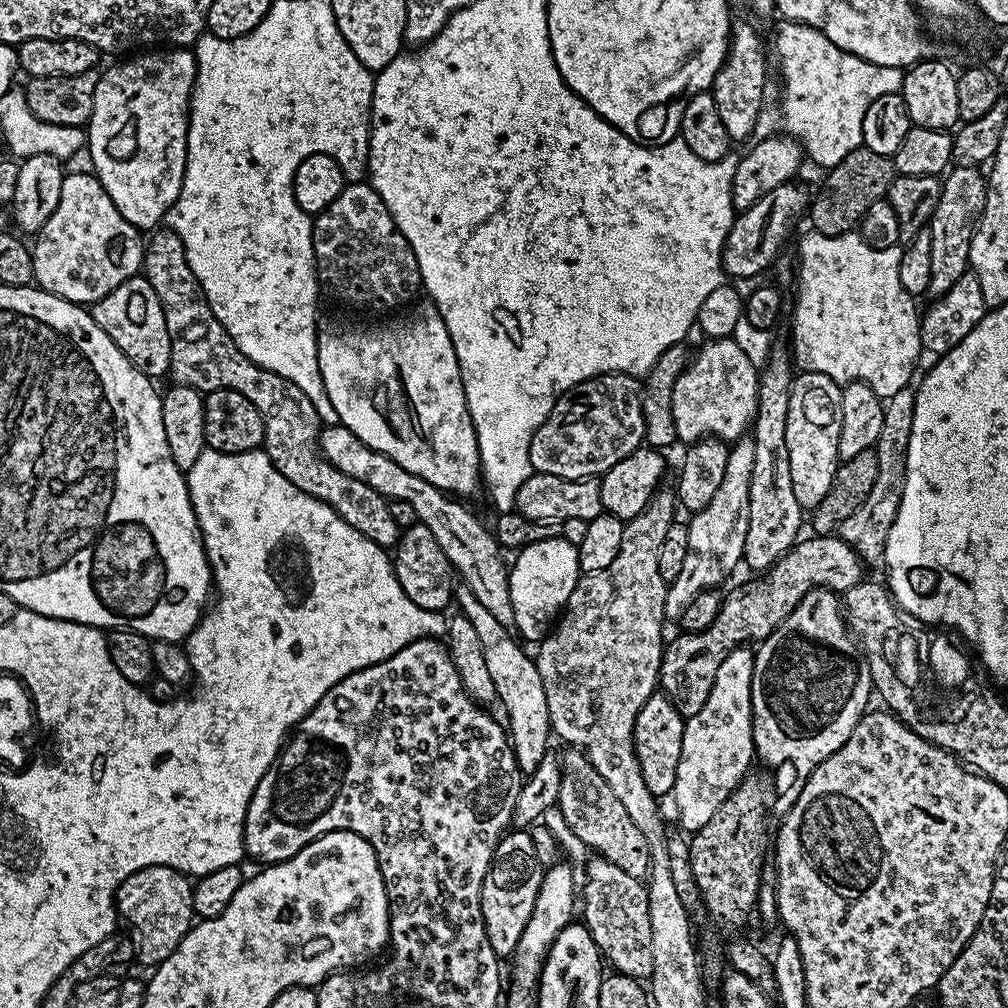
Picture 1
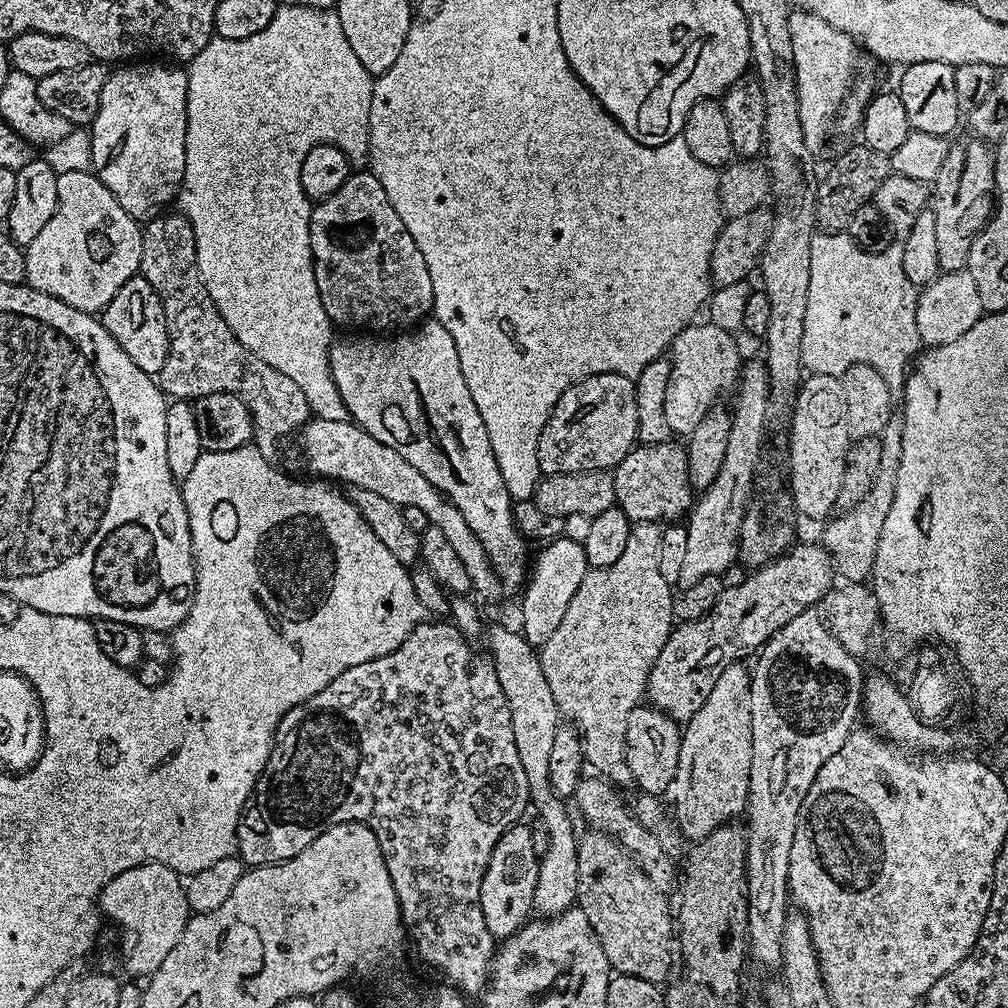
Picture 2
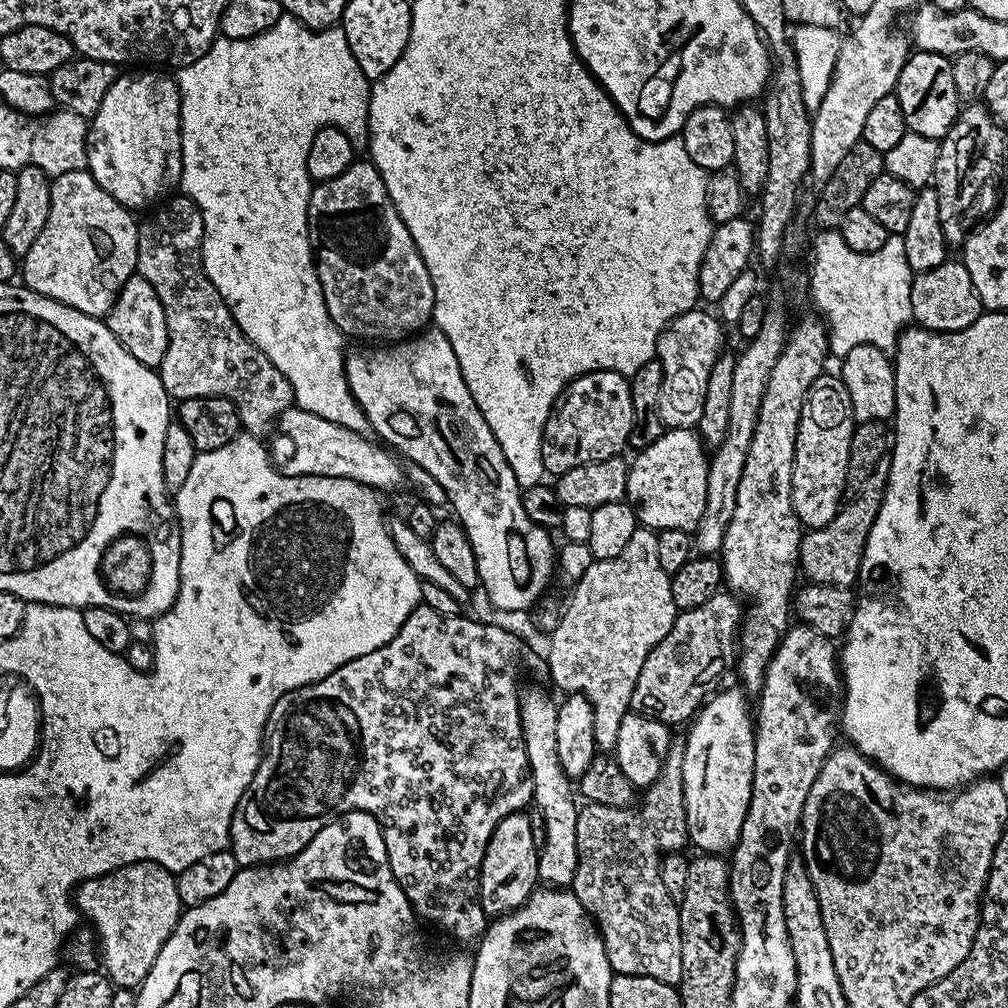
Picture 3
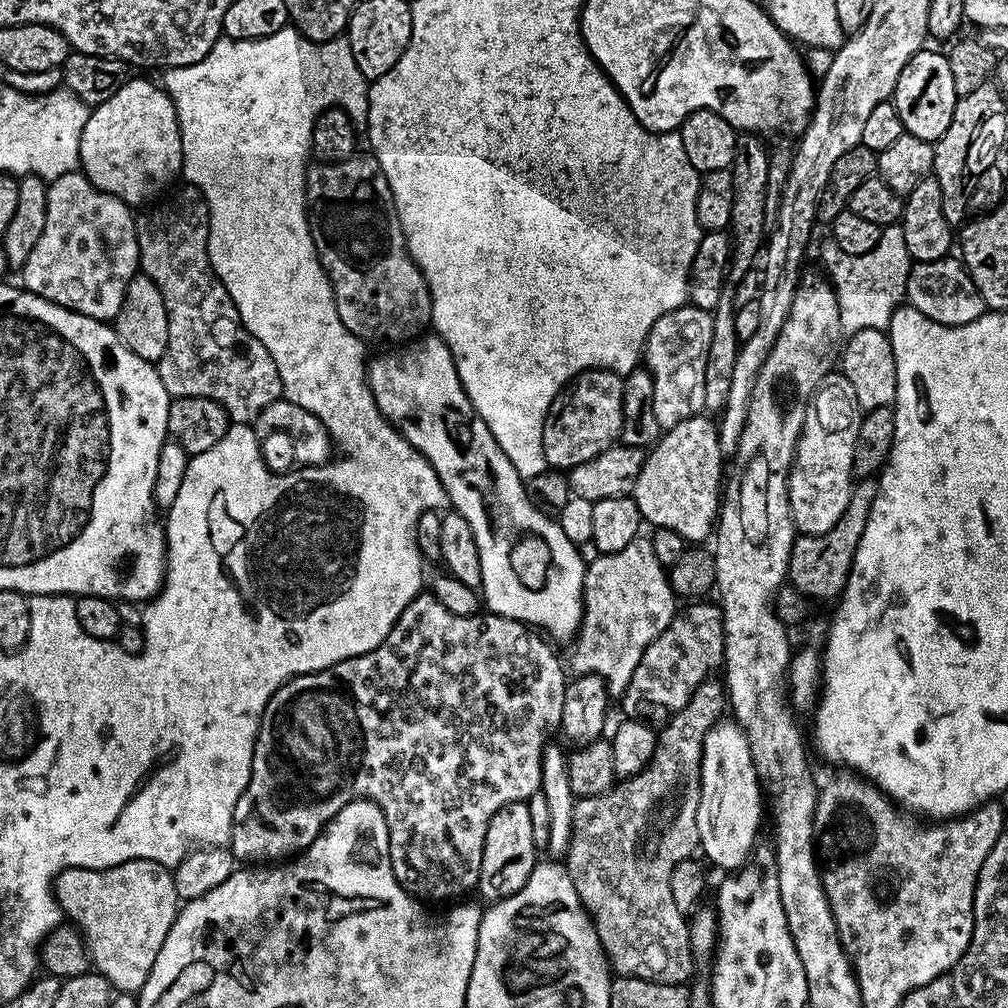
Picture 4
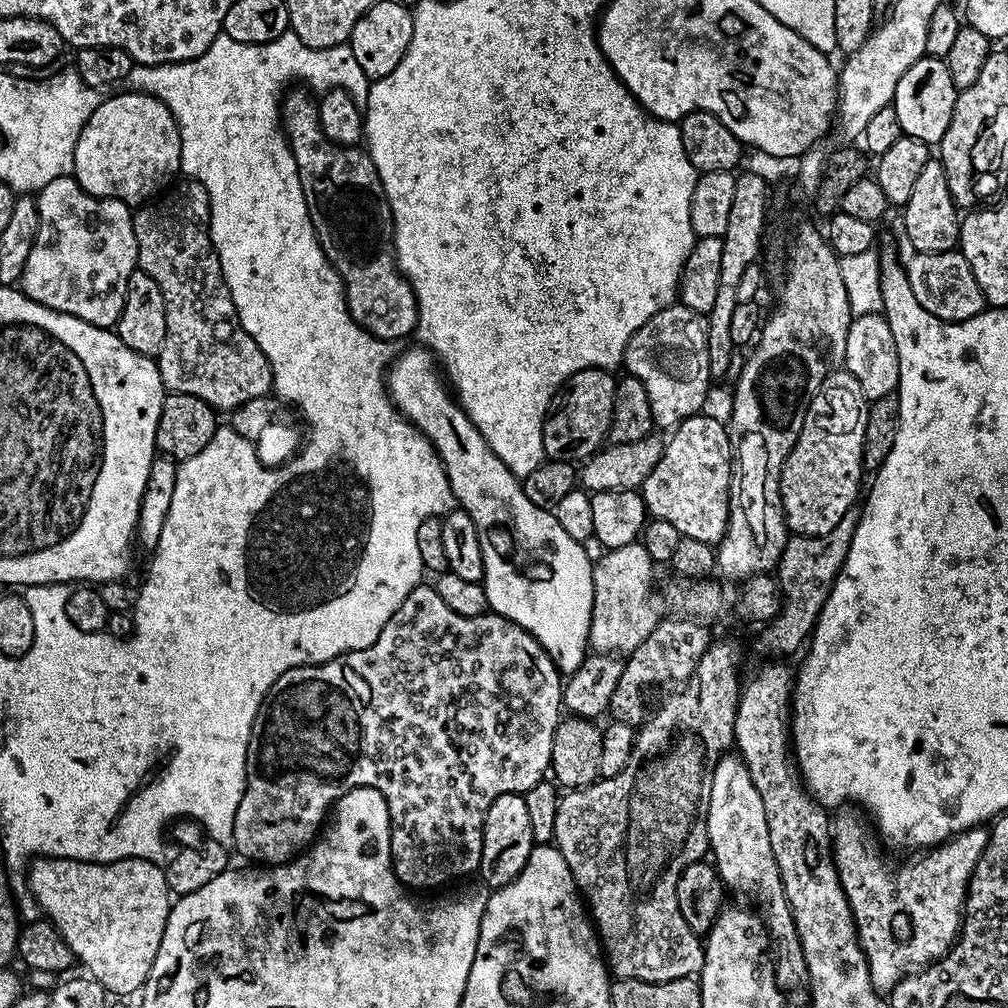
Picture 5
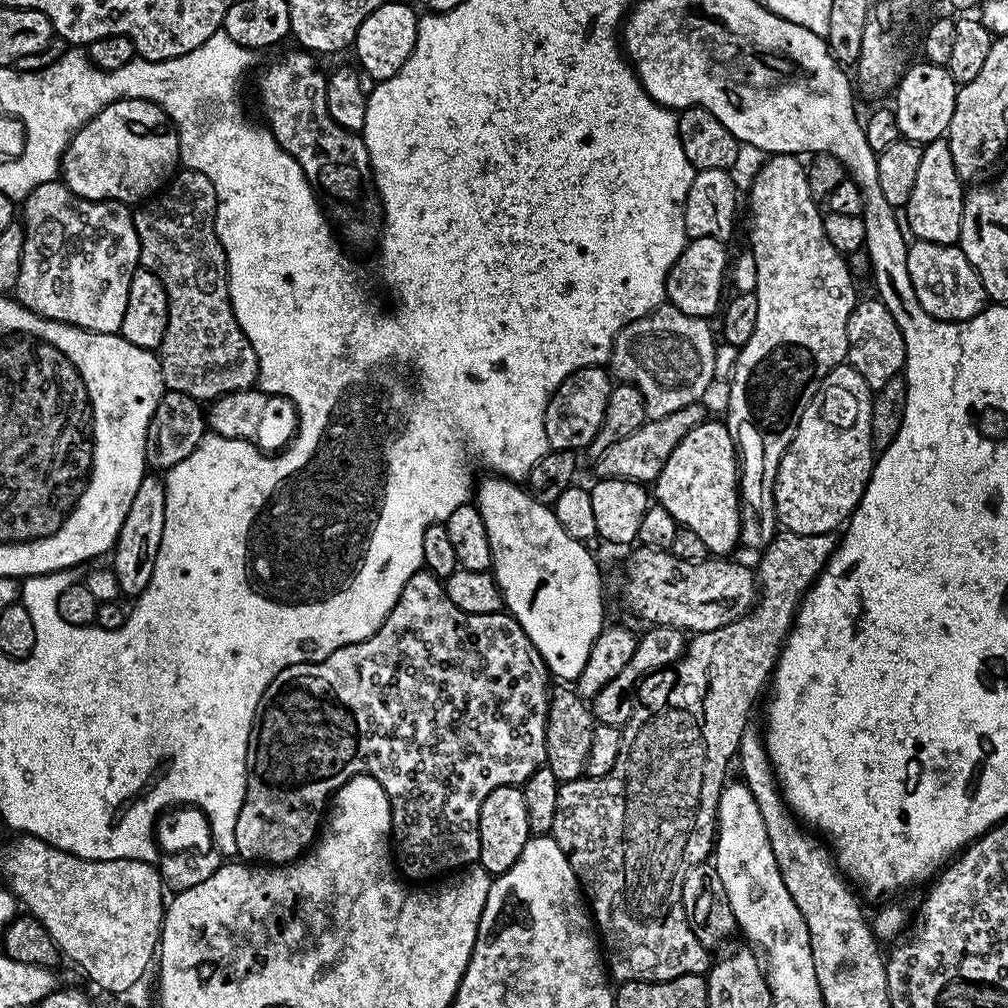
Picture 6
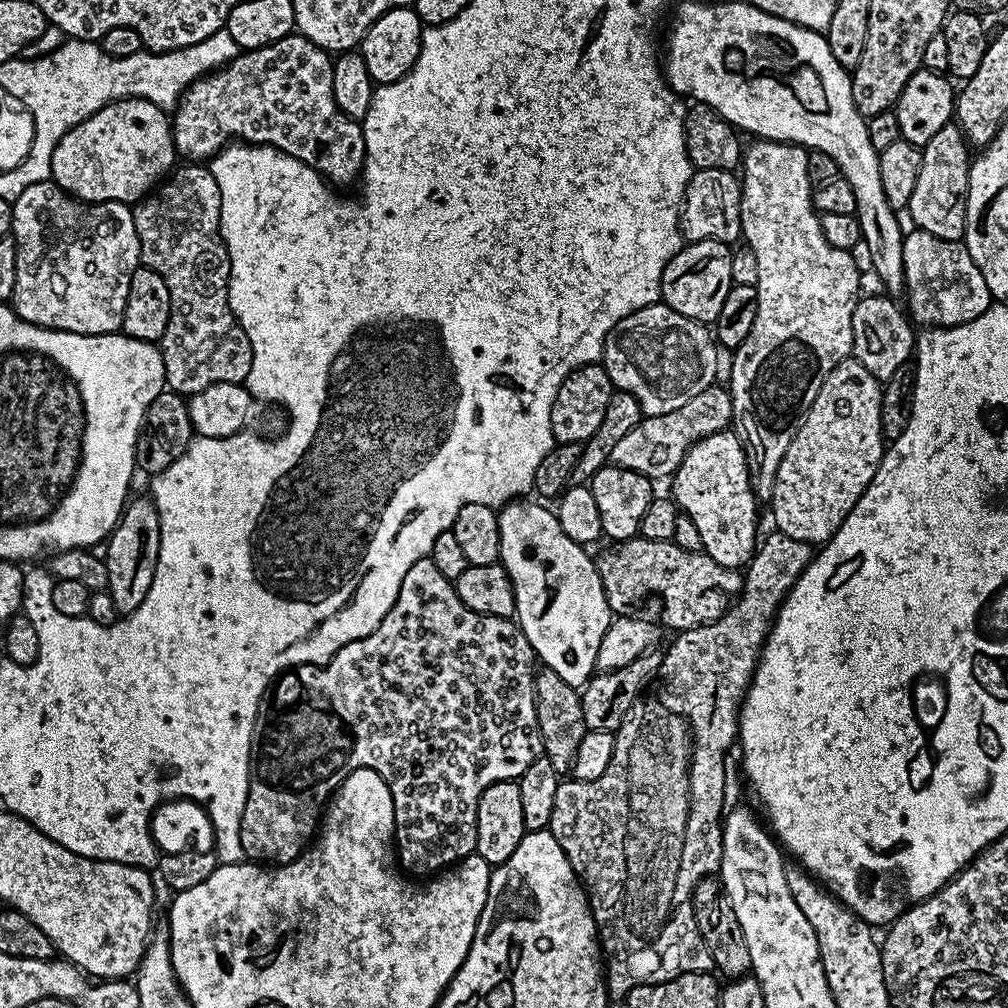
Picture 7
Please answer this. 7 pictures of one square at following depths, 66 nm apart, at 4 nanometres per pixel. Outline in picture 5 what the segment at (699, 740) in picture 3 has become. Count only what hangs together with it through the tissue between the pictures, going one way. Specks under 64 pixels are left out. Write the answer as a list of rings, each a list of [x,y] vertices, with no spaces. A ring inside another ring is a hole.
[[[725,754],[716,764],[710,782],[706,830],[710,856],[720,879],[731,891],[733,888],[734,891],[749,896],[757,904],[755,907],[778,953],[774,963],[776,981],[781,989],[789,990],[788,988],[796,988],[799,984],[803,985],[808,975],[808,967],[800,949],[798,930],[794,926],[794,914],[788,905],[782,878],[778,874],[778,866],[770,850],[770,830],[766,830],[766,809],[762,806],[762,797],[758,790],[754,790],[754,782],[750,782],[750,774],[739,755]]]

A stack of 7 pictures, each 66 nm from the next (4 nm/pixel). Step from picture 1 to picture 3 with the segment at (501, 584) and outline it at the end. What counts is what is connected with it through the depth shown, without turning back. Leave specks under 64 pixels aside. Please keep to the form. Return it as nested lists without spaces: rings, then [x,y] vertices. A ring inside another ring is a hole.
[[[293,406],[280,415],[278,432],[279,428],[281,434],[298,451],[304,452],[303,475],[350,478],[384,494],[391,488],[398,487],[404,480],[404,472],[399,464],[401,461],[383,443],[375,439],[367,440],[367,435],[350,430],[346,426],[338,426],[338,422],[330,422],[330,418],[322,418],[310,410]]]

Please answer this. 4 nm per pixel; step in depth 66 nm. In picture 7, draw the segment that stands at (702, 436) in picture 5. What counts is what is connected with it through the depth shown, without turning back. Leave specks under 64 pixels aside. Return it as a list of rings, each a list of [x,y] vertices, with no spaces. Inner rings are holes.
[[[732,430],[702,438],[684,455],[670,483],[671,499],[675,500],[681,513],[698,526],[698,534],[702,534],[702,546],[708,556],[727,568],[743,569],[758,547],[758,497],[752,491],[752,480],[748,477],[743,439]]]

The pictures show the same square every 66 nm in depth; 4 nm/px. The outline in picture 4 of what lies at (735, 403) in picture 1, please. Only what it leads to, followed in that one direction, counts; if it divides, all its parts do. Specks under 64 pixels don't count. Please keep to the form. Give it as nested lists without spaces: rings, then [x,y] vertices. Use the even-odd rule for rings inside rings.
[[[685,306],[670,310],[654,322],[642,360],[654,378],[654,418],[658,418],[661,429],[673,428],[678,422],[704,412],[704,371],[711,333],[712,312],[706,308]]]

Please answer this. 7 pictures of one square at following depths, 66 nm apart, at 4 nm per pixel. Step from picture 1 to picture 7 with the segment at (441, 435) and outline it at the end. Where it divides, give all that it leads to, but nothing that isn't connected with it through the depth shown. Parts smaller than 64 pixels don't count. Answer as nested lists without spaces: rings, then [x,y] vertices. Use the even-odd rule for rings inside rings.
[[[509,502],[498,512],[499,563],[504,565],[512,587],[516,589],[515,619],[526,634],[530,646],[536,651],[537,661],[558,674],[571,687],[579,689],[587,684],[597,671],[598,646],[602,646],[602,634],[606,634],[610,622],[614,619],[614,613],[606,602],[596,560],[584,553],[587,552],[585,545],[566,538],[551,507],[520,503],[524,502]]]

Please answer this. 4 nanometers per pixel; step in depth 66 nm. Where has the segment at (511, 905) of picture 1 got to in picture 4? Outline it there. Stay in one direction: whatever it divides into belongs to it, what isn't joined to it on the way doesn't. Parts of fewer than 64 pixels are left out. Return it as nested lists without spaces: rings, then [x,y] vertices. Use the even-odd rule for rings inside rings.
[[[527,803],[507,804],[490,818],[486,826],[486,842],[482,850],[482,870],[478,892],[485,896],[485,901],[495,902],[518,894],[526,886],[526,878],[538,863],[538,851],[534,846],[533,827],[530,824],[530,810]]]

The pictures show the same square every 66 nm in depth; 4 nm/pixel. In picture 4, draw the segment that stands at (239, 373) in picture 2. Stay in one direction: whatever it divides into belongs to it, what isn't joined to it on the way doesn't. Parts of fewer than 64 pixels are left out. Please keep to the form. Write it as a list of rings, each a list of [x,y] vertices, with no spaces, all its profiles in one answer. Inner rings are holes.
[[[183,187],[177,192],[169,191],[163,199],[156,202],[161,204],[153,203],[144,210],[149,212],[136,216],[139,271],[158,286],[166,302],[168,315],[168,341],[158,362],[162,386],[166,386],[168,395],[172,398],[210,398],[227,408],[229,421],[248,426],[255,421],[263,408],[270,406],[270,402],[281,399],[284,390],[282,378],[278,374],[274,358],[270,358],[270,350],[266,350],[266,346],[262,346],[262,342],[254,338],[254,334],[250,334],[250,330],[241,324],[236,303],[230,298],[226,286],[216,277],[216,271],[212,268],[208,257],[208,204],[204,201],[204,195],[198,188]]]

